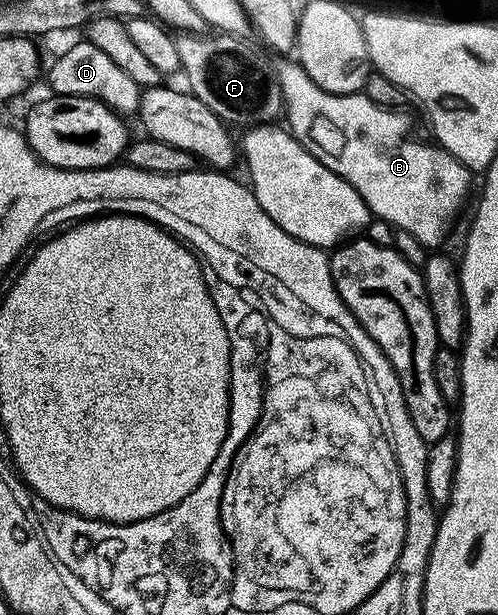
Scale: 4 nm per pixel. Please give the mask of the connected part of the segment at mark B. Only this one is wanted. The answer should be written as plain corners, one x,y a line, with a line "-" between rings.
281,60
276,63
277,79
279,80
279,88
281,89
281,101
283,103
283,116
287,123
287,129
290,134
296,138
307,152
311,152
311,156
315,156
315,160
319,160
327,168
331,168
331,172
335,172
343,180
347,180
347,184
351,184
355,188
355,192
359,192
359,196
363,196
363,200
369,206
370,215
381,218
384,222
389,222
397,230
403,232
411,232
411,236
415,236
415,240
419,240
419,244
423,244
426,248
437,248
441,241
449,234
449,229
453,226
453,221
457,218
457,213
461,210
461,205
465,202
465,197
469,194
469,178
471,172
459,161
455,156
451,156
447,151
441,149
436,144
428,146
425,142
416,142
415,139
409,138
409,122
403,115
397,114
396,109
386,108
372,102
364,92
355,94
332,94
323,88
319,88
319,84
315,84
315,80
311,80
311,76
307,76
307,72
302,68
300,61
285,62
289,60

